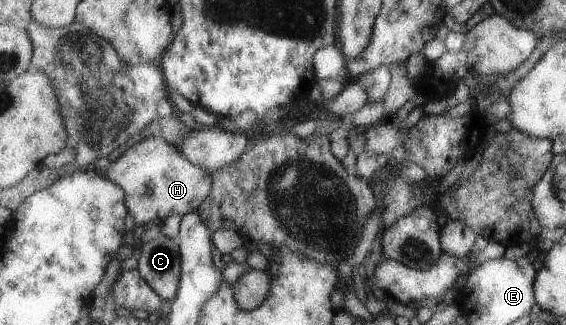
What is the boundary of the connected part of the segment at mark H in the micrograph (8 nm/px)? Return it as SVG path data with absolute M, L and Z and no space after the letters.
M157 137L143 139L129 147L111 163L106 176L124 188L126 204L137 221L136 226L197 211L207 200L214 183L210 171L189 160L173 143Z

